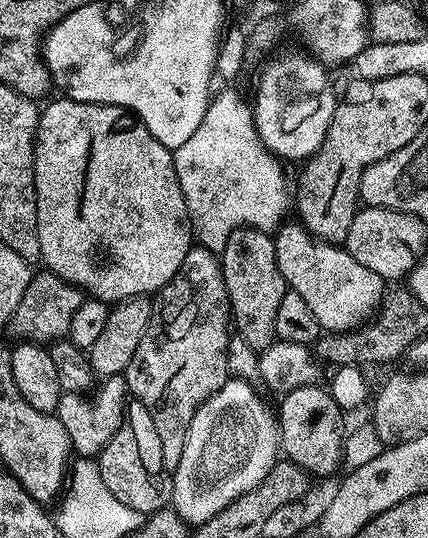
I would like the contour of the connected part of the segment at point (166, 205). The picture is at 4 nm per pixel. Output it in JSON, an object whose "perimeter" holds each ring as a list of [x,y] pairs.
{"perimeter":[[[68,98],[50,99],[49,105],[40,109],[41,117],[37,123],[37,135],[33,145],[33,169],[35,170],[35,194],[37,195],[37,229],[39,230],[39,250],[44,267],[76,284],[94,300],[120,302],[132,296],[149,296],[160,292],[171,278],[175,278],[175,270],[183,266],[183,258],[187,258],[189,249],[194,247],[193,224],[189,221],[187,202],[183,198],[183,190],[179,186],[179,178],[175,174],[173,154],[153,137],[145,123],[131,112],[110,104],[92,104]]]}

